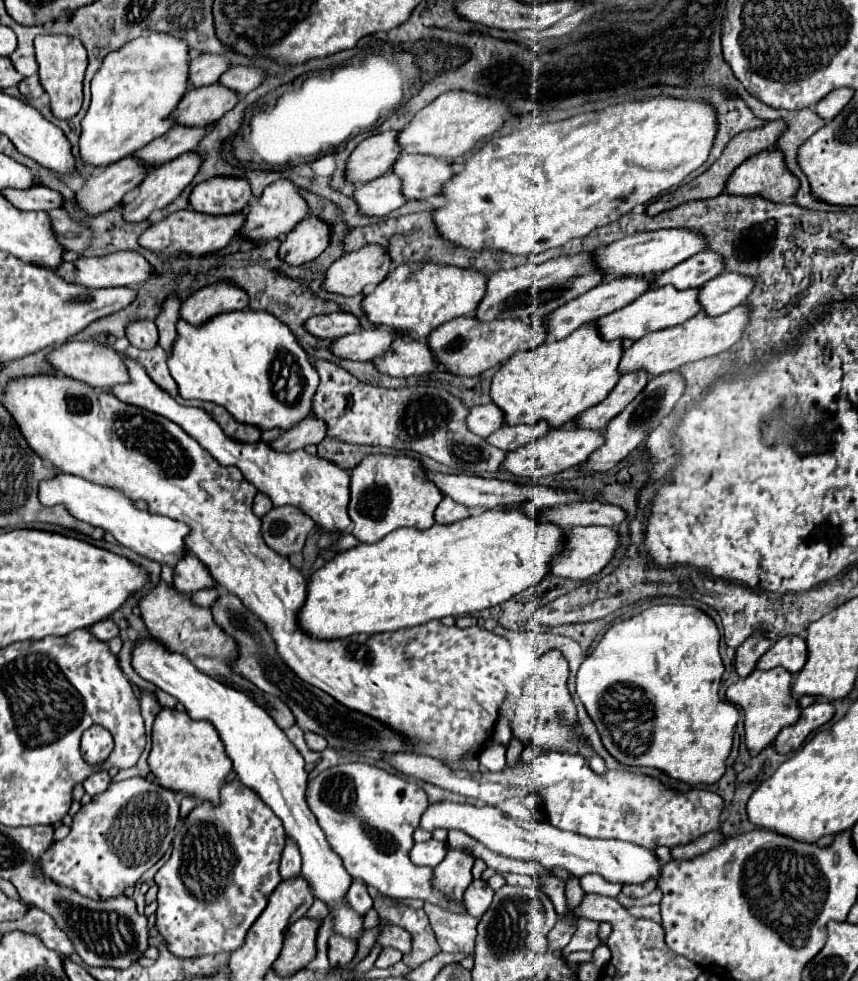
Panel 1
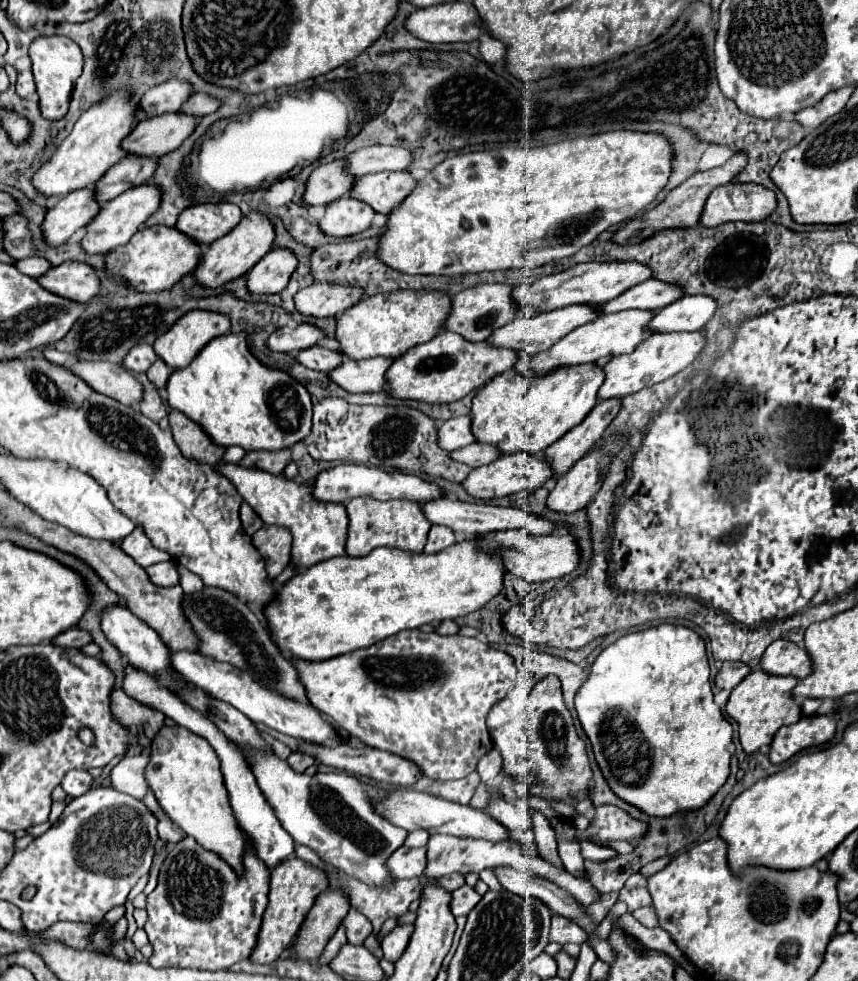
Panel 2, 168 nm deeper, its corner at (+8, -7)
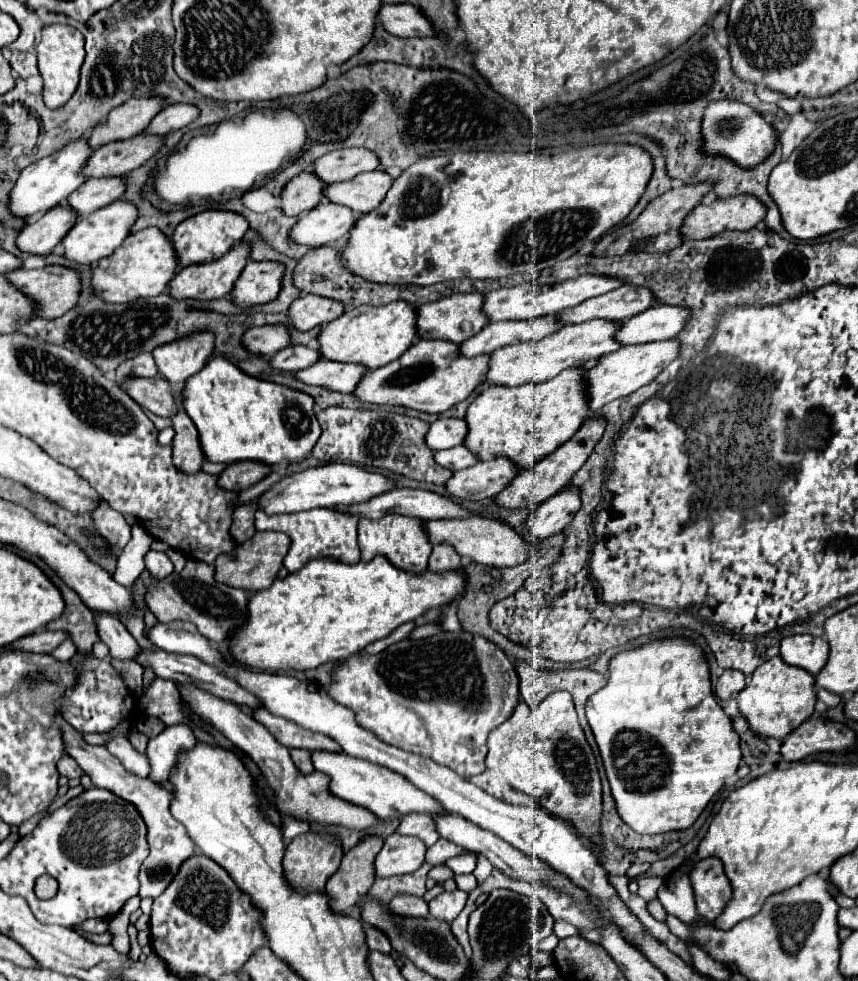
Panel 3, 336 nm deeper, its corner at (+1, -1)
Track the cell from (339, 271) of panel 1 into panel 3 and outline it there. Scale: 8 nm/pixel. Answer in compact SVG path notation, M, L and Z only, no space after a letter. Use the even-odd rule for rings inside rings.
M303 295L289 305L287 315L289 315L289 323L297 331L309 331L317 325L325 325L337 319L339 315L343 315L343 303L325 297Z

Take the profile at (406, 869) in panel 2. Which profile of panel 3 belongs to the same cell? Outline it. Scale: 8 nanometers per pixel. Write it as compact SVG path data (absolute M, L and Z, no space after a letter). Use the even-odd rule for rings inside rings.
M389 835L383 849L377 853L373 867L377 877L393 877L413 873L425 861L425 845L415 837Z

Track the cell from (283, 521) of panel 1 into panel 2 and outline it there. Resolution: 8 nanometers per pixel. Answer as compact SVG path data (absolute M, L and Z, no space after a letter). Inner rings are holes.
M264 525L252 535L254 547L266 561L266 571L270 579L276 579L292 559L292 533L286 527L268 527Z

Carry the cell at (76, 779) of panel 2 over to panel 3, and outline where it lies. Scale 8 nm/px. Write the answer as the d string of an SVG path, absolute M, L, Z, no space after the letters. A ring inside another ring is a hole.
M61 757L57 769L59 769L61 775L65 775L65 777L69 777L69 779L75 779L75 777L79 779L79 777L83 775L83 771L79 769L79 765L77 765L71 757Z

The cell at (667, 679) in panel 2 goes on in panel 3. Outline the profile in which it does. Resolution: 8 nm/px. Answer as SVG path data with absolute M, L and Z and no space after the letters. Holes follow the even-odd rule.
M663 639L663 641L653 641L647 643L643 647L637 647L633 651L625 651L619 653L611 659L609 663L609 679L607 685L603 689L599 689L595 693L595 697L589 699L587 703L587 719L589 725L593 729L595 741L599 745L599 753L605 765L605 773L607 779L611 783L611 793L615 799L615 807L619 817L637 833L649 833L649 835L657 835L657 833L667 833L667 831L685 831L689 829L697 817L701 815L701 811L707 807L707 803L711 801L711 797L725 785L725 779L737 773L739 761L741 761L741 749L739 749L739 737L733 731L731 719L723 713L723 709L719 707L713 691L711 691L711 679L709 679L709 667L707 661L703 657L703 651L687 639Z

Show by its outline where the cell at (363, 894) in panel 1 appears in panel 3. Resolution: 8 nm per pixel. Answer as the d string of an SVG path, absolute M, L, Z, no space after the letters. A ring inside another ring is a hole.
M367 927L367 945L369 945L369 949L379 951L379 953L387 953L387 955L391 953L389 939L383 933L377 933L373 927Z

